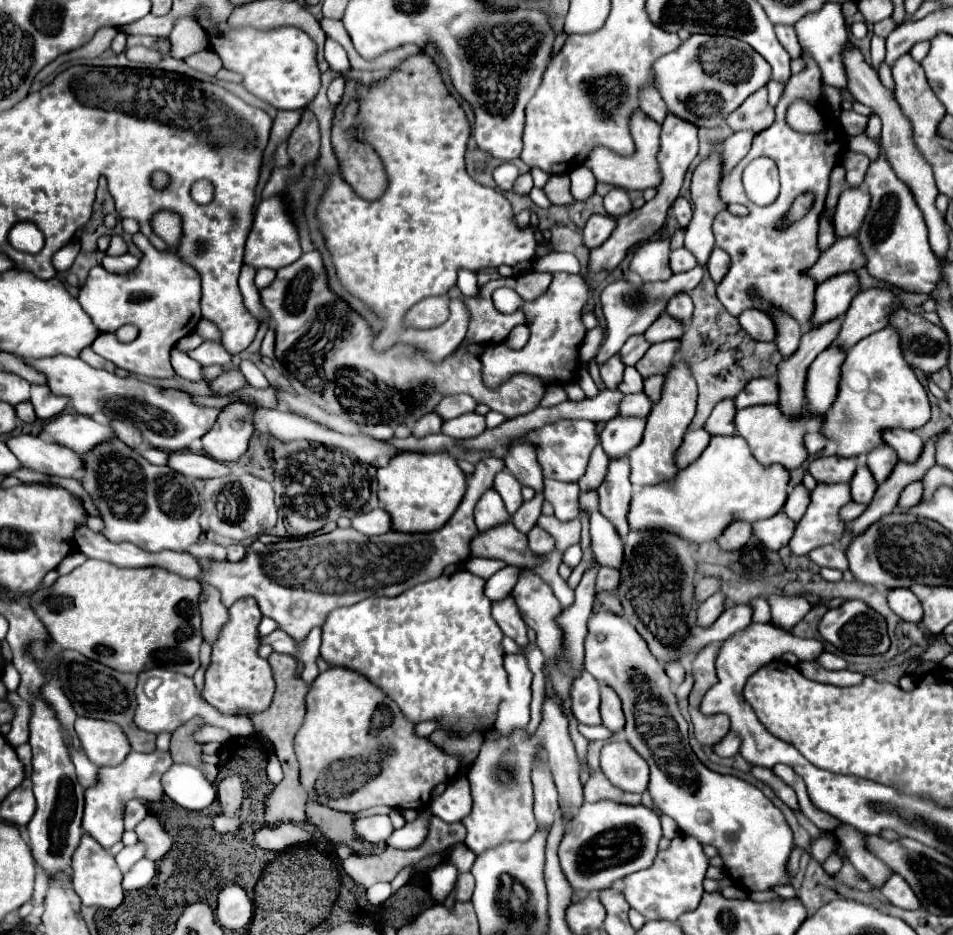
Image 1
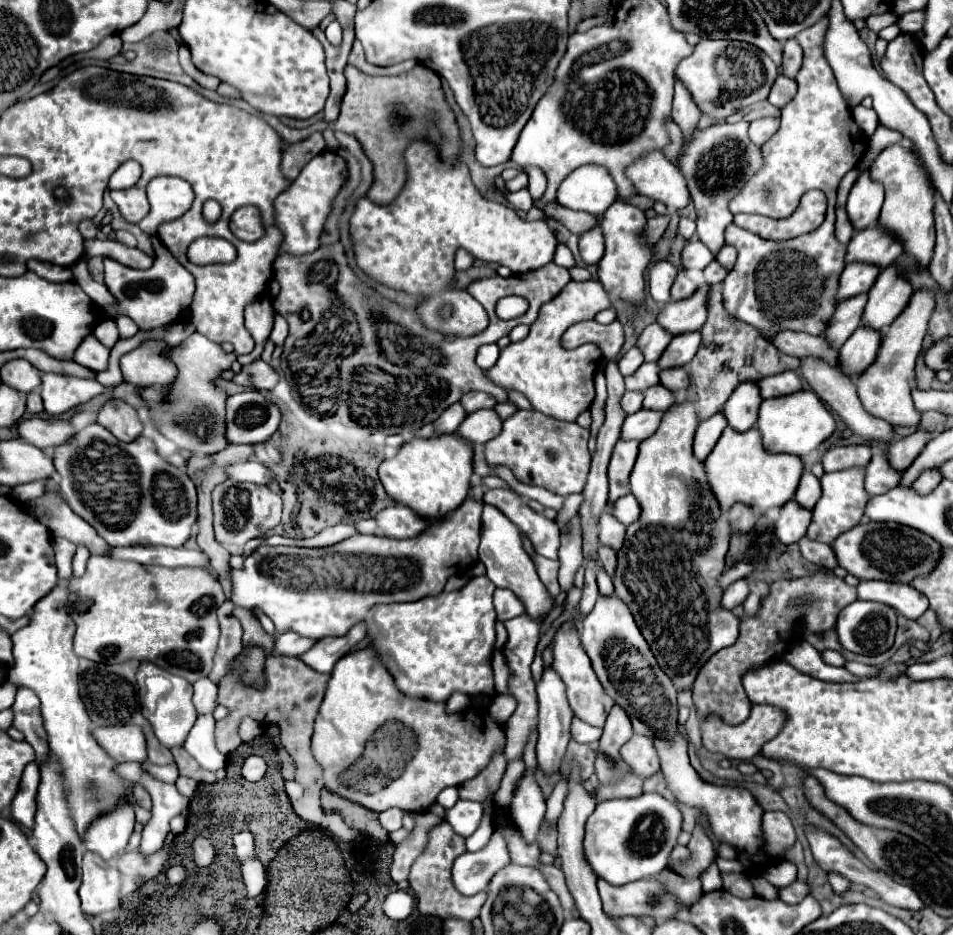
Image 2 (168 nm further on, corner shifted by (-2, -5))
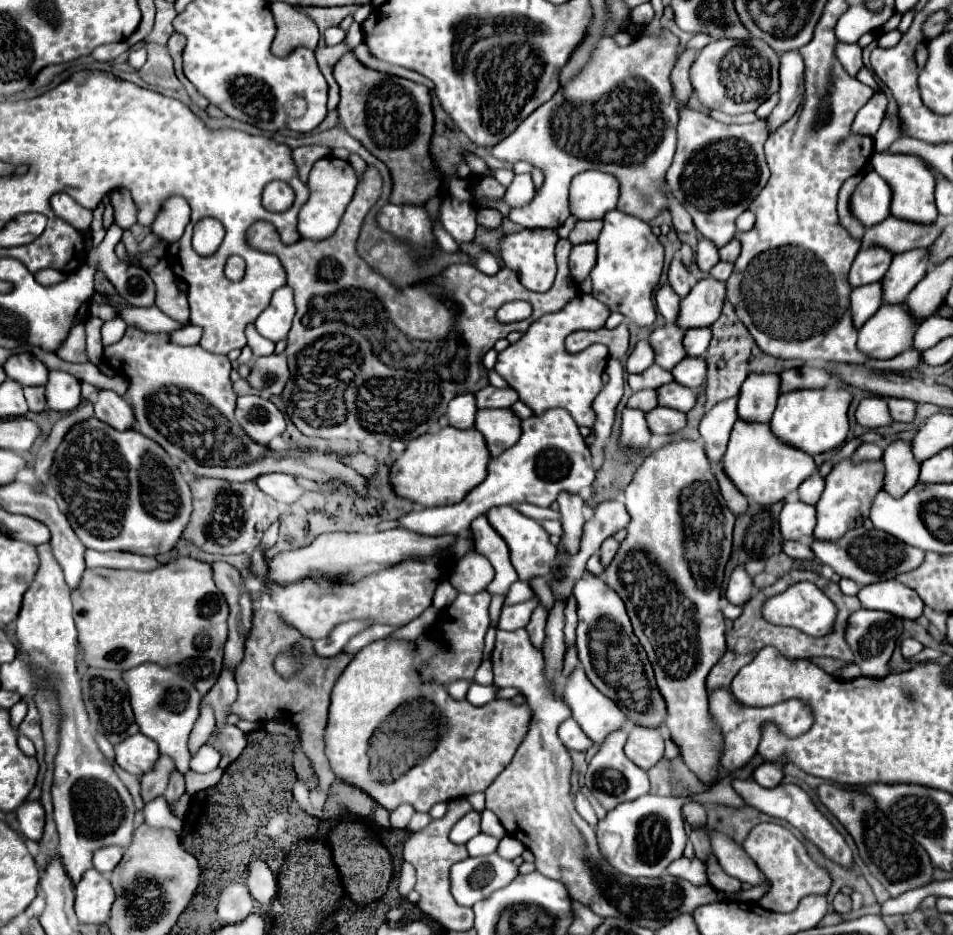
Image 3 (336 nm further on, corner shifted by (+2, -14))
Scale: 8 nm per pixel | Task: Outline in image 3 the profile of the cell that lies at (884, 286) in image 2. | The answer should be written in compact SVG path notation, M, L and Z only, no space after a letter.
M907 250L895 254L891 268L883 278L883 302L885 304L901 304L907 294L919 284L919 280L927 274L929 266L929 250Z

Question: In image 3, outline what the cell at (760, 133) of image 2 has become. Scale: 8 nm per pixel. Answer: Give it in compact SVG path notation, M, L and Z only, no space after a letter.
M789 50L781 54L781 68L779 68L779 78L781 78L781 90L779 90L779 104L775 106L773 114L767 118L769 130L775 130L781 126L785 120L789 120L795 110L801 106L803 92L805 92L805 80L803 80L803 58L799 50Z

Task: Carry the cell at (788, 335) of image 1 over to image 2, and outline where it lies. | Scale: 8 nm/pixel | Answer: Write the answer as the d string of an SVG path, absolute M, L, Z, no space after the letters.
M801 357L801 363L797 367L799 375L805 379L805 383L819 395L819 399L831 409L835 411L841 421L847 425L847 429L851 429L855 435L859 435L861 439L867 439L867 441L893 441L897 439L893 427L887 423L887 421L881 421L881 419L875 419L873 415L865 413L865 409L861 407L861 401L857 397L857 391L855 391L855 383L843 375L839 375L837 369L829 367L825 361L821 361L819 357Z

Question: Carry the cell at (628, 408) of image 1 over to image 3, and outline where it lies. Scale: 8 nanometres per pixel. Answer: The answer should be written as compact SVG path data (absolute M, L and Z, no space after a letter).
M669 382L661 386L657 392L659 392L659 406L669 406L681 412L689 412L697 402L695 390L681 386L679 382Z

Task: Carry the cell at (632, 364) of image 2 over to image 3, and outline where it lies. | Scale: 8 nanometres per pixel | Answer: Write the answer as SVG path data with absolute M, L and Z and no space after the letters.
M641 340L637 342L637 346L633 348L633 352L627 358L627 372L629 374L637 374L647 370L651 364L655 362L655 352L649 344L649 340Z

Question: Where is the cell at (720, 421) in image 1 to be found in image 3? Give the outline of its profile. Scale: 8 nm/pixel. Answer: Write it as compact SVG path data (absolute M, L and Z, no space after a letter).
M749 374L739 392L739 418L747 422L769 422L777 398L779 398L781 378L777 374Z

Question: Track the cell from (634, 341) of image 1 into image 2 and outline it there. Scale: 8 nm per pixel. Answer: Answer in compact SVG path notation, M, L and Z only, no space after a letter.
M651 323L643 329L643 333L637 339L637 349L643 353L645 361L657 361L657 357L661 357L661 353L665 351L665 347L669 345L669 341L673 339L673 335L665 333L657 323Z

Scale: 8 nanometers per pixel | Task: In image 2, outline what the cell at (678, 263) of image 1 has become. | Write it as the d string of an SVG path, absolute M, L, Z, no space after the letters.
M689 241L681 253L681 269L683 271L691 271L691 269L705 269L705 265L709 265L709 261L713 261L715 257L709 253L709 249L701 243L701 241Z

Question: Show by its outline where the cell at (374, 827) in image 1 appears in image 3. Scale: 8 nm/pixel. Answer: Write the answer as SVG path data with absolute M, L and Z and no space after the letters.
M401 804L391 812L391 828L407 828L413 814L415 814L415 808L411 804Z

